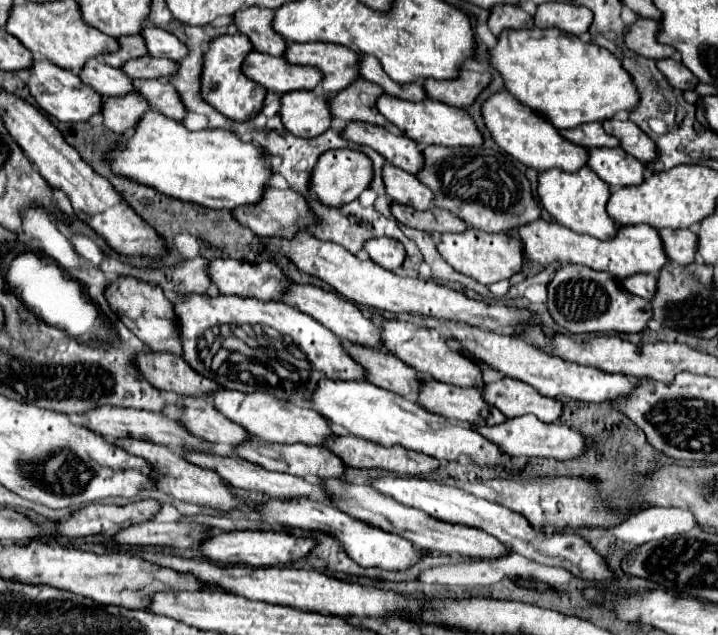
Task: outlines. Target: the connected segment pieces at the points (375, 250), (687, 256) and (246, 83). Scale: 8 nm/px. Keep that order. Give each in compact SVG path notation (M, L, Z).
M371 238L365 242L363 250L369 254L369 258L383 266L385 270L397 270L401 268L403 260L405 260L405 250L403 250L403 244L397 242L395 238Z
M659 230L665 254L671 262L691 264L697 252L697 234L691 230Z
M223 34L217 36L207 52L203 54L203 72L201 72L201 98L211 104L215 110L219 110L223 116L235 120L235 122L245 122L249 118L253 118L261 106L263 106L263 98L267 94L267 90L263 86L257 86L255 82L251 82L249 78L245 78L245 74L241 72L241 62L247 56L247 52L251 52L251 44L249 38L243 34Z

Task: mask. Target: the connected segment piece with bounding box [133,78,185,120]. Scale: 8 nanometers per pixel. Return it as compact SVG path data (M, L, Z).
M137 78L133 82L137 82L137 92L141 96L145 96L145 100L149 102L149 106L153 106L153 110L157 110L173 120L181 120L185 116L185 108L181 104L181 98L169 82L141 80L141 78Z

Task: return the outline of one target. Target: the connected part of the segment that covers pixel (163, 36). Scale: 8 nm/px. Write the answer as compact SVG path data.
M143 26L141 36L145 38L145 46L151 56L155 58L169 58L169 60L179 60L187 54L187 48L167 30L161 30L157 26Z

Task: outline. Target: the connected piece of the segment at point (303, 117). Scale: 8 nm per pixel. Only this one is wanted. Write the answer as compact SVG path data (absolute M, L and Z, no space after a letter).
M287 92L281 96L281 120L283 126L301 138L313 138L323 134L331 126L331 112L325 96L315 96L315 92Z

